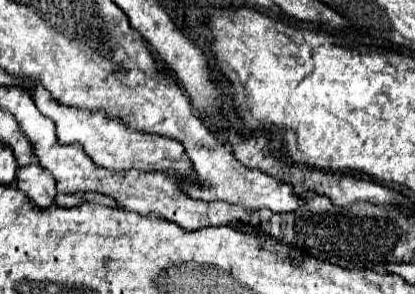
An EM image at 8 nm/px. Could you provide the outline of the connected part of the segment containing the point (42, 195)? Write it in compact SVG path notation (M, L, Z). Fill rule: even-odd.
M36 162L18 168L16 186L40 208L48 208L54 202L56 182L52 174L42 170L42 166Z

